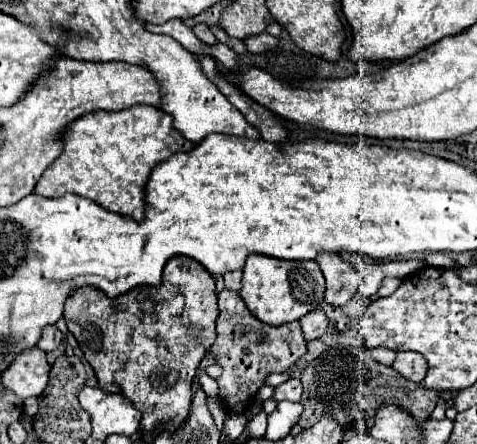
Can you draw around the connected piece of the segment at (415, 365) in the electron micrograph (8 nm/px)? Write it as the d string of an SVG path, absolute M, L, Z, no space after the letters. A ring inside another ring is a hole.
M399 352L393 362L393 370L411 382L421 382L427 374L427 360L417 352Z

